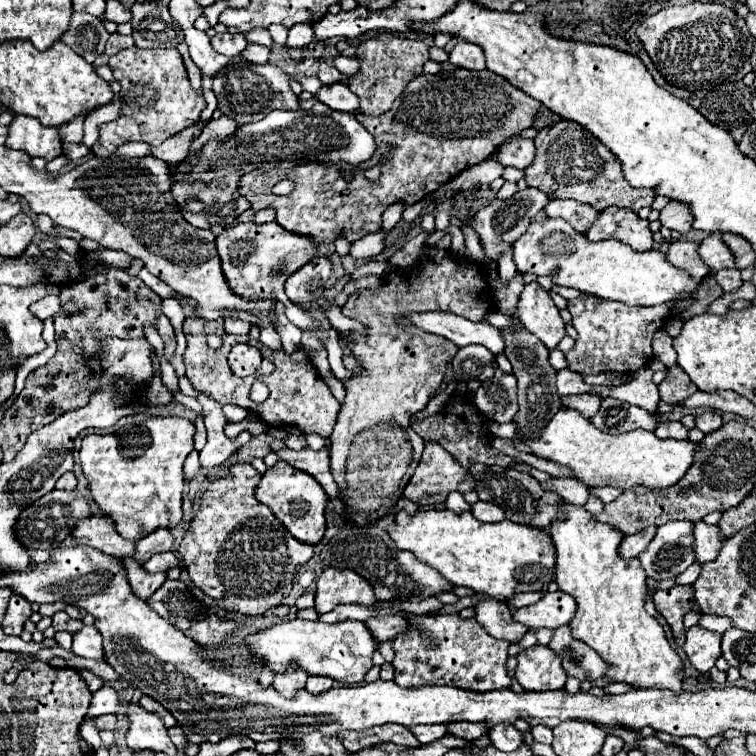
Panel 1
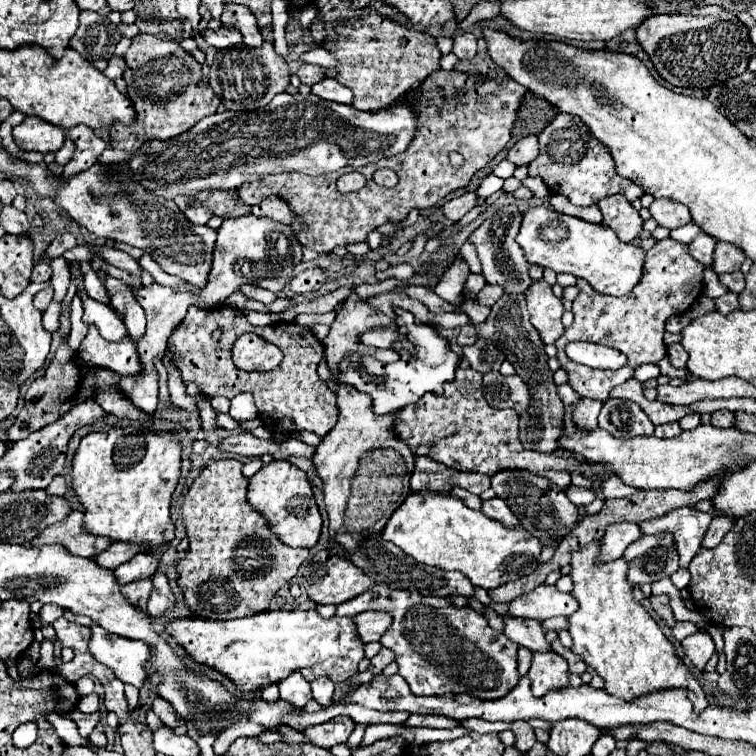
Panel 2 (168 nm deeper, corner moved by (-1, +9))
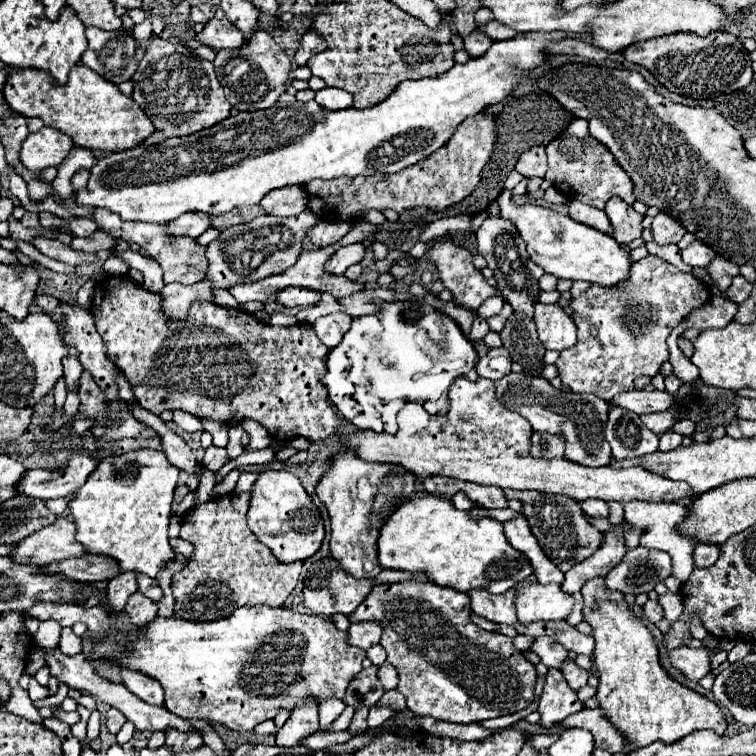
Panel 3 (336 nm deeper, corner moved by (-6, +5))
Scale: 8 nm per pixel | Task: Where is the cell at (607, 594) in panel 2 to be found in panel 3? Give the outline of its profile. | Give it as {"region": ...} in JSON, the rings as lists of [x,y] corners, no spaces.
{"region":[[[596,577],[588,581],[580,593],[584,595],[584,621],[592,625],[592,637],[596,641],[592,651],[600,675],[596,697],[604,715],[626,737],[624,753],[654,741],[674,743],[698,729],[712,729],[724,735],[728,725],[720,707],[666,673],[654,635],[642,619],[632,613],[622,591],[608,591],[606,577]]]}

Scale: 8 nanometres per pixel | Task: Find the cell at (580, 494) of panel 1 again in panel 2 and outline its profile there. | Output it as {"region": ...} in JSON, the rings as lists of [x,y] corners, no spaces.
{"region":[[[569,487],[567,491],[565,491],[565,495],[571,499],[571,503],[575,503],[577,507],[581,507],[581,505],[589,505],[593,499],[595,499],[595,493],[591,491],[591,489],[583,489],[583,487]]]}

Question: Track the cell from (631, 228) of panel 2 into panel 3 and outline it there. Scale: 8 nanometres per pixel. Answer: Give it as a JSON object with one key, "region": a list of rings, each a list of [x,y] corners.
{"region":[[[612,197],[606,203],[604,209],[610,217],[610,223],[614,227],[614,239],[620,245],[628,245],[630,241],[638,239],[642,235],[642,215],[636,213],[628,203],[624,203],[620,197]]]}

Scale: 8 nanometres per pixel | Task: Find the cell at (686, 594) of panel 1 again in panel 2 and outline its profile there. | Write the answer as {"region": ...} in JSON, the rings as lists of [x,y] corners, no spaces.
{"region":[[[651,595],[649,601],[651,601],[651,609],[653,609],[667,625],[673,625],[675,617],[673,617],[673,611],[671,611],[671,605],[669,605],[669,597],[667,597],[667,595]]]}

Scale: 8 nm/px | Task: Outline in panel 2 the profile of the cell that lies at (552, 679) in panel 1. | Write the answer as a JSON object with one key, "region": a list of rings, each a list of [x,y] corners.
{"region":[[[553,651],[543,655],[533,653],[529,679],[531,679],[531,691],[535,697],[543,697],[549,691],[563,689],[569,685],[567,663],[563,663],[563,657],[555,655]]]}

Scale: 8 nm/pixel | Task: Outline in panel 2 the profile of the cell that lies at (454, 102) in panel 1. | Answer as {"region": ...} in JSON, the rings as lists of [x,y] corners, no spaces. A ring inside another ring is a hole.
{"region":[[[435,71],[435,75],[431,75],[429,79],[425,79],[425,83],[421,85],[421,93],[411,97],[411,103],[415,107],[415,111],[419,111],[419,135],[415,135],[415,139],[411,141],[411,147],[407,147],[407,151],[403,155],[395,155],[391,159],[383,159],[377,165],[379,167],[371,167],[365,165],[363,167],[363,175],[367,179],[367,185],[361,191],[355,193],[339,193],[335,187],[335,181],[347,173],[349,169],[331,173],[331,175],[321,175],[321,177],[307,177],[307,175],[299,175],[299,173],[283,173],[283,175],[267,175],[263,177],[259,183],[249,183],[247,187],[239,189],[239,197],[243,203],[247,205],[257,205],[261,199],[265,197],[273,197],[279,195],[299,217],[301,223],[305,223],[305,229],[295,233],[299,243],[317,251],[317,253],[331,253],[337,245],[349,245],[349,243],[359,243],[365,241],[367,233],[373,231],[375,227],[387,223],[387,221],[403,221],[411,209],[427,209],[427,207],[435,207],[439,205],[451,191],[455,189],[463,189],[469,185],[469,181],[473,179],[473,175],[483,169],[509,141],[511,137],[511,127],[515,123],[515,111],[519,109],[519,103],[523,99],[527,89],[523,89],[519,83],[515,83],[513,79],[503,79],[503,81],[495,81],[495,79],[485,79],[481,75],[467,75],[461,71]],[[457,151],[463,155],[463,167],[455,169],[449,163],[449,153]],[[377,169],[393,169],[399,177],[397,187],[393,189],[385,189],[379,187],[373,181],[373,173]]]}

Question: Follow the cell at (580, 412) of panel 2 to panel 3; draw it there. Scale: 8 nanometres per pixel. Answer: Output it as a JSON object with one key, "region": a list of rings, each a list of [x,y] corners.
{"region":[[[510,373],[496,381],[496,399],[504,403],[510,411],[520,413],[530,421],[534,431],[562,433],[566,437],[566,459],[588,465],[602,467],[610,461],[610,445],[606,441],[604,429],[608,421],[610,405],[596,395],[578,395],[572,391],[554,389],[546,379],[530,377],[524,373]]]}

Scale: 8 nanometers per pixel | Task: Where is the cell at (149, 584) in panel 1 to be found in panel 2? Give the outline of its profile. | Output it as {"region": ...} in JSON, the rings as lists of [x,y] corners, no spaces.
{"region":[[[141,579],[141,581],[129,583],[127,587],[121,587],[121,593],[133,607],[137,607],[141,611],[147,611],[147,599],[149,599],[151,589],[153,589],[151,579]]]}

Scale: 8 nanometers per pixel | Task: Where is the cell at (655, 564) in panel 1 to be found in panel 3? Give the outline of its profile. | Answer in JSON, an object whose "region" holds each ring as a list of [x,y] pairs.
{"region":[[[636,547],[630,549],[624,559],[606,575],[606,587],[640,595],[652,591],[658,581],[664,581],[670,575],[672,559],[666,551]]]}

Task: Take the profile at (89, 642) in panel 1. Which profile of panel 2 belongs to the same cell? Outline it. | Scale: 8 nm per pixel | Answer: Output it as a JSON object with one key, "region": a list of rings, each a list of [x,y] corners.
{"region":[[[93,623],[89,651],[99,663],[107,665],[123,683],[141,689],[147,681],[145,663],[149,659],[149,647],[143,641],[113,635]]]}

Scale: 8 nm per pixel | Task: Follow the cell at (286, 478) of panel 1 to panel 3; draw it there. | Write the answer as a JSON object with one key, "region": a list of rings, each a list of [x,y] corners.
{"region":[[[266,469],[260,473],[258,481],[252,487],[248,527],[266,547],[270,547],[276,559],[284,563],[304,561],[312,557],[324,541],[324,523],[318,507],[302,487],[300,479],[286,469]]]}

